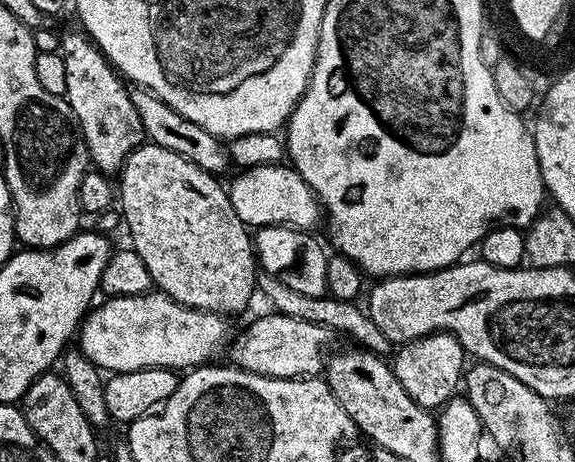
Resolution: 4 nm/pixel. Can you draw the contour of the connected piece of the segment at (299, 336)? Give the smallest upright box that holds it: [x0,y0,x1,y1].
[232,313,322,379]

